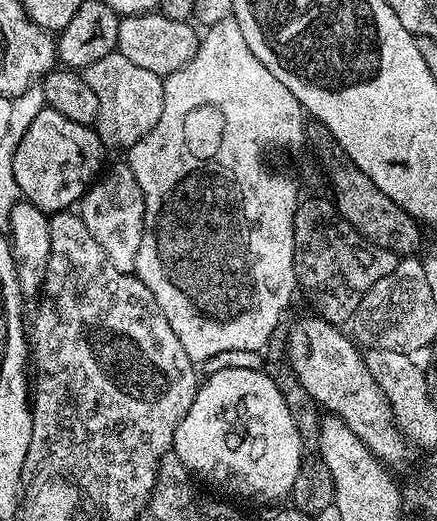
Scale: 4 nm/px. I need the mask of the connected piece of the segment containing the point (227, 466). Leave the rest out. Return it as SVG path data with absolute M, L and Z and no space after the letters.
M224 366L197 385L194 404L190 404L190 412L182 416L174 432L172 450L189 474L197 479L205 478L218 489L236 498L249 498L252 502L287 499L292 492L294 476L298 476L298 468L302 465L298 428L294 428L294 416L290 416L282 392L274 388L274 380L270 380L263 369L251 370L248 366Z

